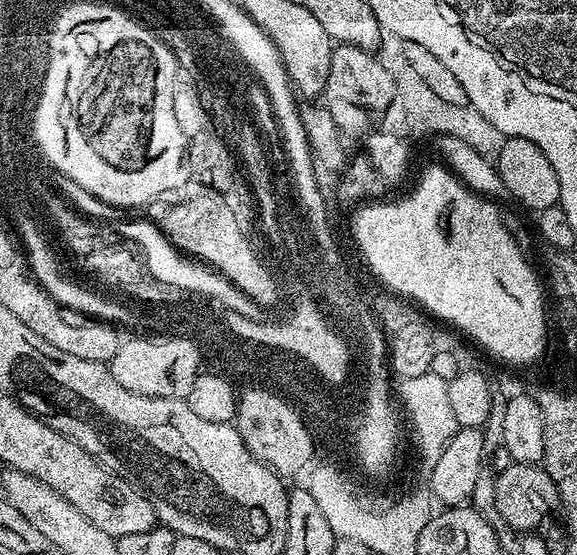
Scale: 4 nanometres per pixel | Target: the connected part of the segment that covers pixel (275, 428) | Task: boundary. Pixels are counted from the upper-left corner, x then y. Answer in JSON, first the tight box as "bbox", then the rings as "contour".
{"bbox":[233,388,311,466],"contour":[[[249,388],[238,395],[233,418],[234,427],[247,444],[247,450],[264,462],[274,462],[276,466],[299,465],[311,449],[311,433],[303,426],[304,418],[298,412],[291,413],[286,404],[291,406],[270,388]]]}

